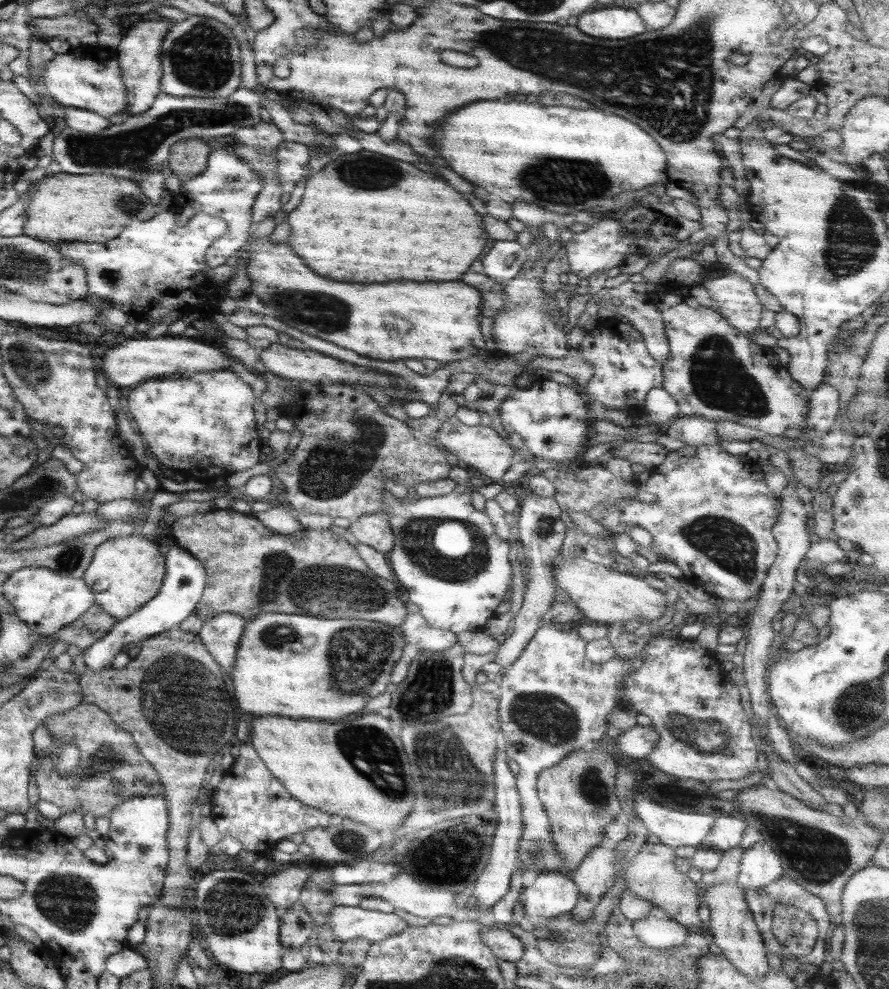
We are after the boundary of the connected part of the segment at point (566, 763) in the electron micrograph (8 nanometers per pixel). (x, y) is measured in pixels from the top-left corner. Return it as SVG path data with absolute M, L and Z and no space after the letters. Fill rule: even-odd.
M600 745L596 750L585 751L579 748L537 775L535 790L549 820L551 844L561 856L561 874L571 875L587 856L587 852L600 844L605 824L609 824L620 811L615 796L616 764L612 754L612 750L607 751Z

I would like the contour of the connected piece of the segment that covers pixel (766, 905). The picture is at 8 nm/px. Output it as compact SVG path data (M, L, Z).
M787 876L778 877L776 880L773 880L767 886L761 889L743 889L745 901L749 911L751 912L752 918L755 923L756 930L759 932L759 935L762 937L762 942L764 948L767 949L771 954L777 955L779 958L785 956L782 951L780 941L776 941L773 938L770 932L771 919L773 910L777 906L793 906L797 908L800 912L804 913L806 918L811 918L817 924L818 934L817 940L815 940L815 945L809 954L801 956L801 958L796 958L797 962L801 964L814 964L815 966L820 966L821 963L828 959L828 946L829 940L827 940L827 930L829 930L829 923L831 918L826 912L824 903L817 898L817 896L812 896L808 894L799 884L796 884L792 879L787 880Z

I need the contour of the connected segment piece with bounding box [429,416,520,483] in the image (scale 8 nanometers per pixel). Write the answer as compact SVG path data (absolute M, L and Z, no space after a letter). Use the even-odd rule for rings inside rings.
M454 416L447 418L433 436L430 437L431 445L438 449L444 448L463 462L469 468L477 471L478 478L485 483L499 482L501 476L512 466L515 456L520 456L519 452L512 450L508 446L508 440L501 439L490 427L483 426L464 426Z

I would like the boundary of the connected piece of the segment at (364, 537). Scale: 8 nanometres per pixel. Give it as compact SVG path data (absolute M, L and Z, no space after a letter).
M379 512L358 516L355 522L351 522L347 529L353 539L359 544L365 544L374 548L377 552L387 556L393 549L393 534L386 522L385 514Z

